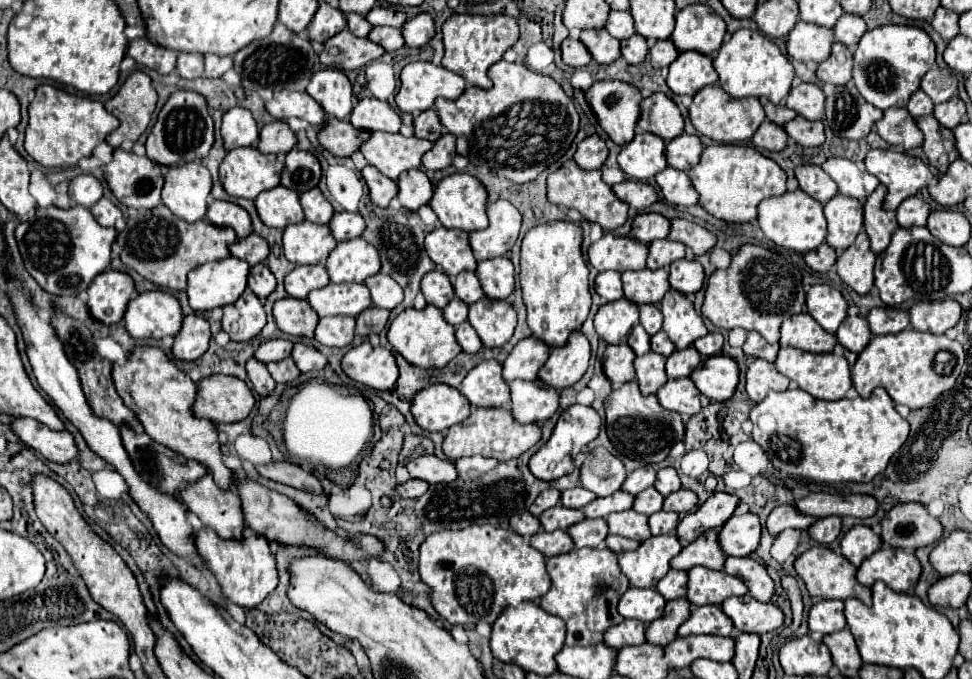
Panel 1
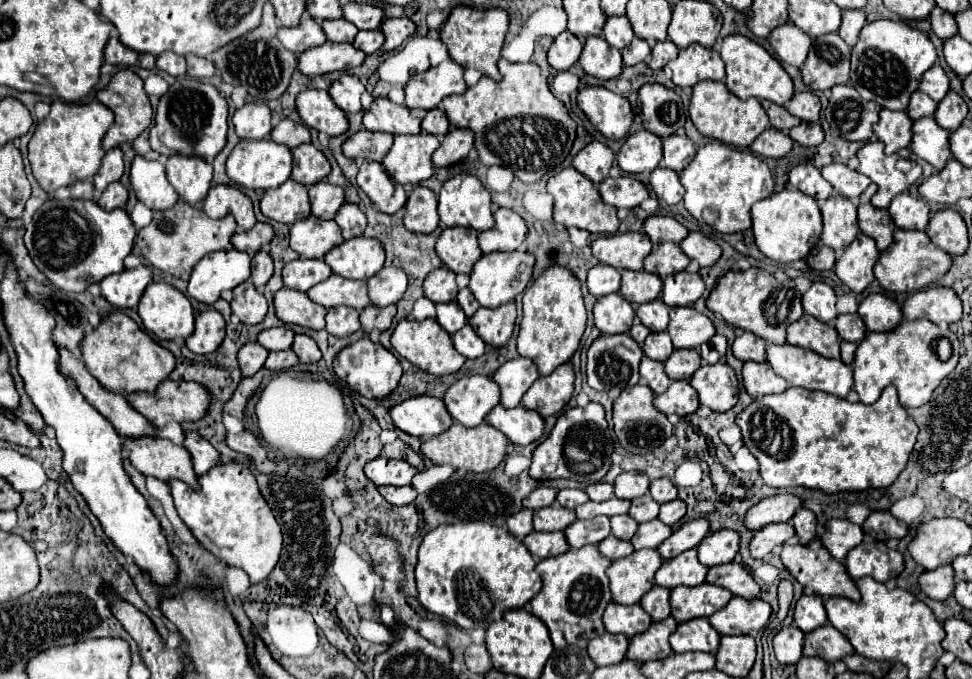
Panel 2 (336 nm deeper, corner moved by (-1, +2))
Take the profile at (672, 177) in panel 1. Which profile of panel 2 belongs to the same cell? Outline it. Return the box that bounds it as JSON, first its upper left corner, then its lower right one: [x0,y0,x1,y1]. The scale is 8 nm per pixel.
[649,166,685,204]

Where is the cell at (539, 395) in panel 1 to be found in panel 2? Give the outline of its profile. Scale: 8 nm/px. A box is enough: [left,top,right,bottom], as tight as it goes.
[487,404,545,446]

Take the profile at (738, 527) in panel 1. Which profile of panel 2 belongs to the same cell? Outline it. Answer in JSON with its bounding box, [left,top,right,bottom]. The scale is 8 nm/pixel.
[697,530,739,568]

